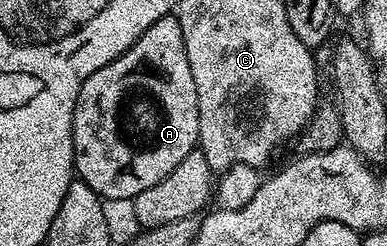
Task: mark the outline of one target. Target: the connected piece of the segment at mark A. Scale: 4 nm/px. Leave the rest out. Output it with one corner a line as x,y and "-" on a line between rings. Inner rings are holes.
176,16
159,18
150,29
144,31
136,39
136,43
127,52
115,58
109,66
103,66
103,68
87,79
81,91
80,100
76,104
74,130
74,142
78,149
78,153
74,158
75,169
78,171
79,177
80,174
84,177
82,179
83,185
91,187
105,199
127,198
134,200
139,194
146,192
146,188
158,184
166,175
175,172
183,158
197,149
200,136
200,105
196,99
196,85
194,84
192,69
188,63
188,52
184,47
184,27
181,19
176,19

